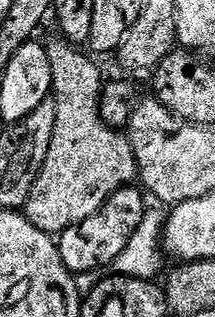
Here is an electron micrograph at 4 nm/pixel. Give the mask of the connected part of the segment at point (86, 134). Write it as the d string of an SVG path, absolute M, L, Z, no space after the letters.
M64 41L61 47L56 43L47 44L50 57L50 69L54 76L52 81L52 95L56 100L58 117L54 121L54 133L50 141L50 149L46 153L46 161L36 178L32 192L28 194L28 201L24 204L23 214L28 216L38 229L49 233L59 233L89 219L94 213L102 209L102 205L115 191L135 184L138 179L136 158L132 143L123 130L111 127L100 112L100 95L104 91L106 75L100 72L100 67L91 59L91 54L83 55L83 50Z

